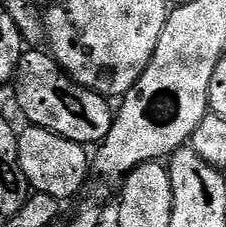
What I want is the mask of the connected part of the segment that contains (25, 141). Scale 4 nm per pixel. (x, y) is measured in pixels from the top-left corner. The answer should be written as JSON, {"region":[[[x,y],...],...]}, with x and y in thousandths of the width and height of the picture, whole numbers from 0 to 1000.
{"region":[[[115,551],[75,595],[84,634],[84,740],[119,775],[133,824],[159,850],[204,855],[257,881],[323,872],[403,784],[403,678],[332,617],[296,617],[221,573]]]}

